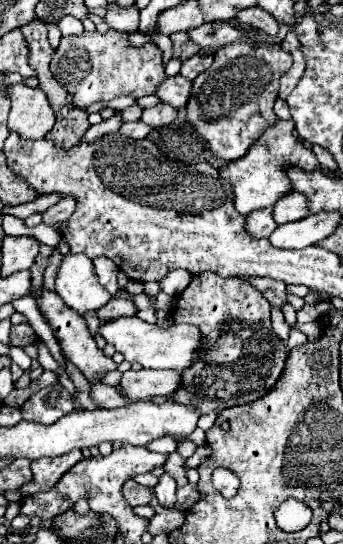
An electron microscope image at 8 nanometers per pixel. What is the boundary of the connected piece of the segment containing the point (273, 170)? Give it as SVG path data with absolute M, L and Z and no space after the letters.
M280 120L276 126L268 128L268 132L264 132L256 144L250 146L248 154L228 162L224 168L220 168L220 178L228 180L232 186L232 194L234 194L234 206L236 212L240 212L242 216L246 216L252 210L260 210L260 208L270 208L276 200L276 196L280 196L280 192L290 192L290 180L284 176L284 168L288 164L298 164L304 170L312 170L312 168L322 168L316 160L316 156L304 148L292 134L294 124L292 120Z

